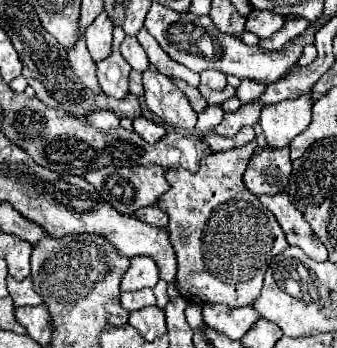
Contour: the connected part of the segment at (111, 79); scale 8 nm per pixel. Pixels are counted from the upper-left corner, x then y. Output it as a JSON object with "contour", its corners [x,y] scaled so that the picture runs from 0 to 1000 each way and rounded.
{"contour":[[[338,80],[338,149],[315,172],[285,178],[285,224],[291,224],[303,264],[350,287],[380,270],[386,184],[350,149],[350,132],[368,115],[368,103],[374,98],[362,80]]]}

